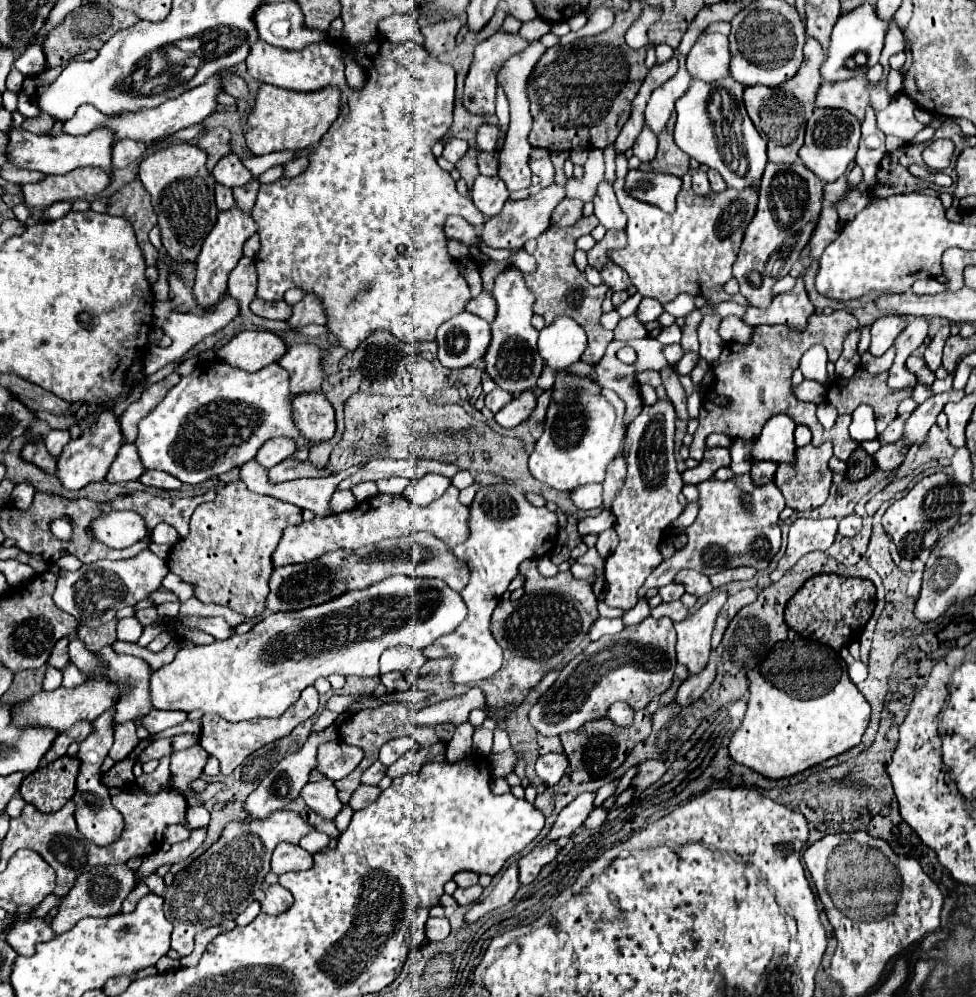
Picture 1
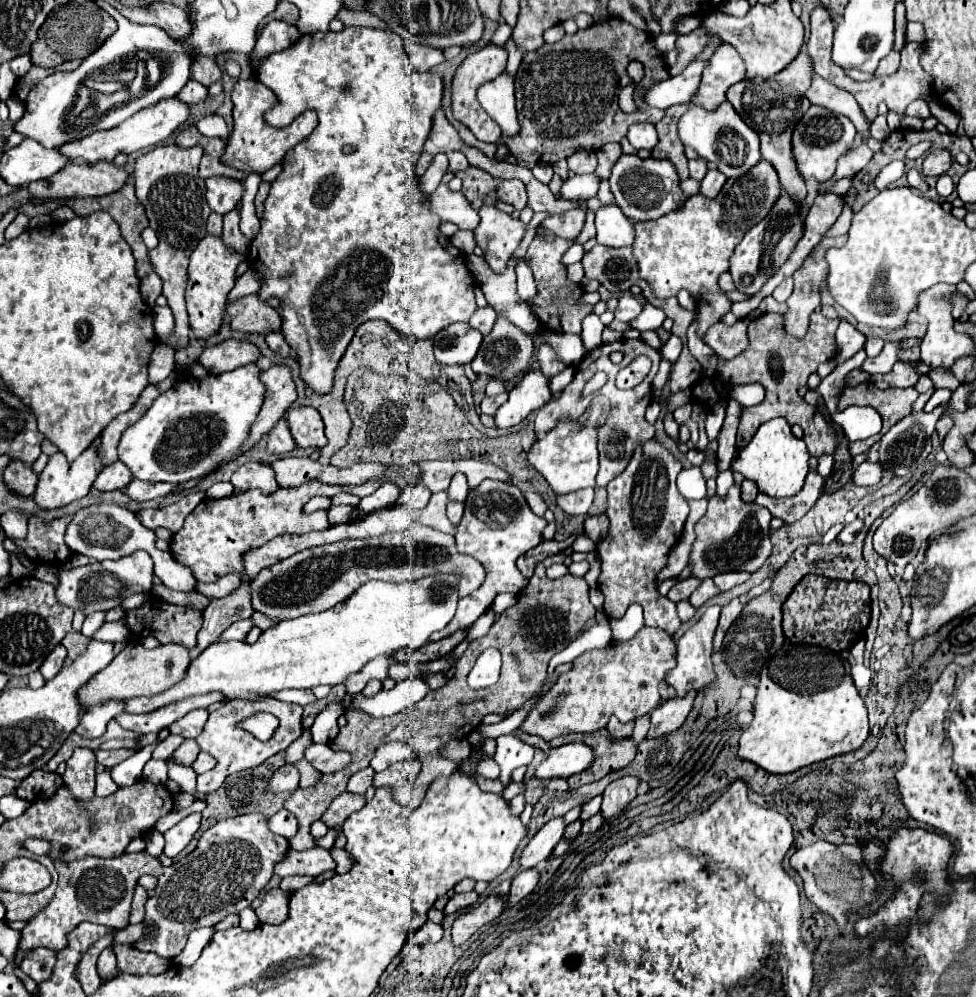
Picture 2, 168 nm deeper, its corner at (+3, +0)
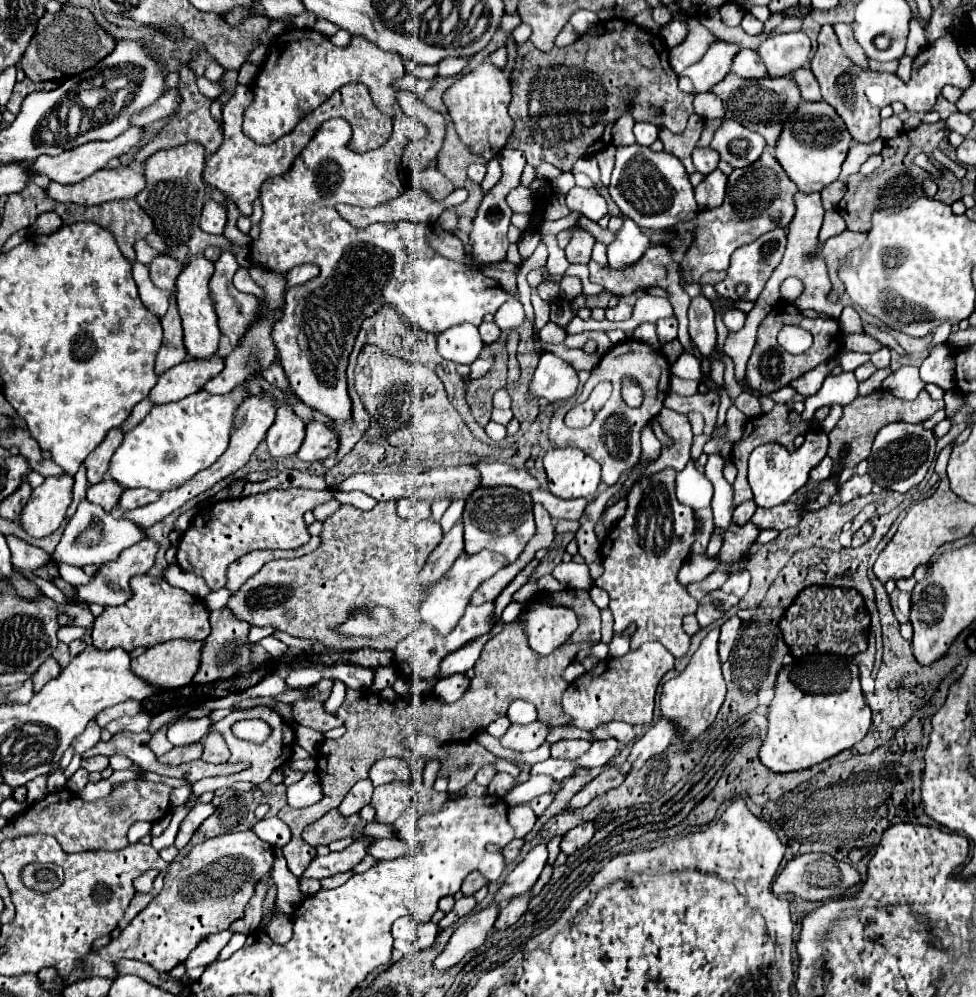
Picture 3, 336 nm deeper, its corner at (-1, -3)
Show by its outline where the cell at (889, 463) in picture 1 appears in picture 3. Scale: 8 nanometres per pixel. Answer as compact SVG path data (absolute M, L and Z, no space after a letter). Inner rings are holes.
M852 475L844 485L838 489L840 503L848 503L860 495L868 495L872 491L872 479L868 475Z

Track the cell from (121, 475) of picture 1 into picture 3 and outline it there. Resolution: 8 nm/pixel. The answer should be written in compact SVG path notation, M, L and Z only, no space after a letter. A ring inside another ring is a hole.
M104 479L98 485L88 487L88 491L86 491L86 499L90 503L100 505L106 511L110 511L118 503L120 495L122 495L122 487L112 479Z

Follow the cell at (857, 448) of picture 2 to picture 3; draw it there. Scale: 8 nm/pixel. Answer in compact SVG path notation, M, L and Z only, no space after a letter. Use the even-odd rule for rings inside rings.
M878 389L866 397L856 397L852 403L844 407L844 415L838 421L838 425L828 433L830 437L830 447L828 447L828 457L834 461L832 465L832 475L838 473L838 469L844 467L856 467L860 461L864 461L871 453L872 444L876 433L894 421L906 421L906 423L922 423L930 419L936 411L944 409L944 401L934 401L926 391L920 391L920 395L914 401L904 401L894 397L890 391ZM846 449L846 457L842 457L842 451Z

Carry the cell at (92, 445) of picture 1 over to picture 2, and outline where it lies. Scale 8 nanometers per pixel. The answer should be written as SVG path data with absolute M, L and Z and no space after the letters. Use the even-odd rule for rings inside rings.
M94 444L88 446L88 450L84 450L84 454L80 454L80 458L76 458L74 462L68 462L64 454L56 452L50 456L46 468L40 472L34 500L38 502L40 508L60 508L60 506L70 504L72 500L80 500L82 496L88 494L98 472L100 472L100 460L98 460L98 448Z

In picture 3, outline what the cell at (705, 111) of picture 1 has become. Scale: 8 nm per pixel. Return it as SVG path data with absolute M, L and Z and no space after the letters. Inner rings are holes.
M728 119L714 133L710 147L720 153L722 161L719 162L718 168L729 176L733 171L732 167L752 165L762 155L766 141L764 141L764 137L760 137L760 133L754 133L754 131L746 129L744 125L736 123L734 119Z

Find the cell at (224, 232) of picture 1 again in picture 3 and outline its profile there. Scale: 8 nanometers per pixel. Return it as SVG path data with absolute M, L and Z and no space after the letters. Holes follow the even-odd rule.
M198 255L176 279L176 307L178 307L178 313L182 319L184 347L186 347L188 357L192 357L192 359L208 359L208 357L216 355L218 341L220 341L216 311L214 311L214 303L208 293L208 281L210 281L212 273L214 273L214 263L202 255Z

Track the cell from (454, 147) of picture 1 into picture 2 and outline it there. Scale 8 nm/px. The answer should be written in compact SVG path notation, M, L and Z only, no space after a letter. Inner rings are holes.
M452 150L452 152L448 152L446 156L448 156L448 160L450 160L450 170L452 170L452 172L468 168L468 160L466 160L466 156L464 156L462 152L456 152L456 150Z

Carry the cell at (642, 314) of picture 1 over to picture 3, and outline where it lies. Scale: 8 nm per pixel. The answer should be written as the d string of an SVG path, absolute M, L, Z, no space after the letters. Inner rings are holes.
M620 301L616 307L606 309L606 315L604 315L604 317L606 317L608 321L624 321L624 319L628 319L630 315L632 315L632 305Z

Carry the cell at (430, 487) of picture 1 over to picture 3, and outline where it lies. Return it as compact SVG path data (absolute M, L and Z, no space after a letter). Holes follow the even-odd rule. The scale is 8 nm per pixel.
M400 499L396 503L396 511L402 519L412 519L412 521L422 521L430 517L430 503L420 501L420 499Z

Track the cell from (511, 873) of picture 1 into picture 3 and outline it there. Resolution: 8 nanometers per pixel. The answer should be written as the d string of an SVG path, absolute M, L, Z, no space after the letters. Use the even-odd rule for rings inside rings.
M492 903L488 909L468 915L468 919L462 925L458 925L456 931L452 933L446 949L434 959L434 963L432 963L434 969L446 971L446 969L458 965L466 953L478 949L486 941L488 933L492 931L496 913L498 913L498 905Z

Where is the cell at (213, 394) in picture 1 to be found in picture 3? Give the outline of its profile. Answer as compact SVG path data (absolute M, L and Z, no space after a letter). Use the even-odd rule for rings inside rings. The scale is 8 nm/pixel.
M242 387L228 395L198 391L182 401L152 407L142 423L124 435L122 445L110 459L108 475L122 489L146 487L162 493L180 487L202 469L208 469L226 451L234 411L244 397L246 391Z

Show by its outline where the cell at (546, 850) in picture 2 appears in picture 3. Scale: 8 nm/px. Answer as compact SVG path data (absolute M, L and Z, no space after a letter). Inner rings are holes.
M546 843L536 845L526 857L524 861L520 861L512 873L508 873L506 881L502 883L502 887L496 891L494 901L498 905L504 905L506 901L510 901L512 897L518 897L526 891L532 889L532 885L536 883L536 879L540 877L544 865L548 859L548 851L546 851Z

